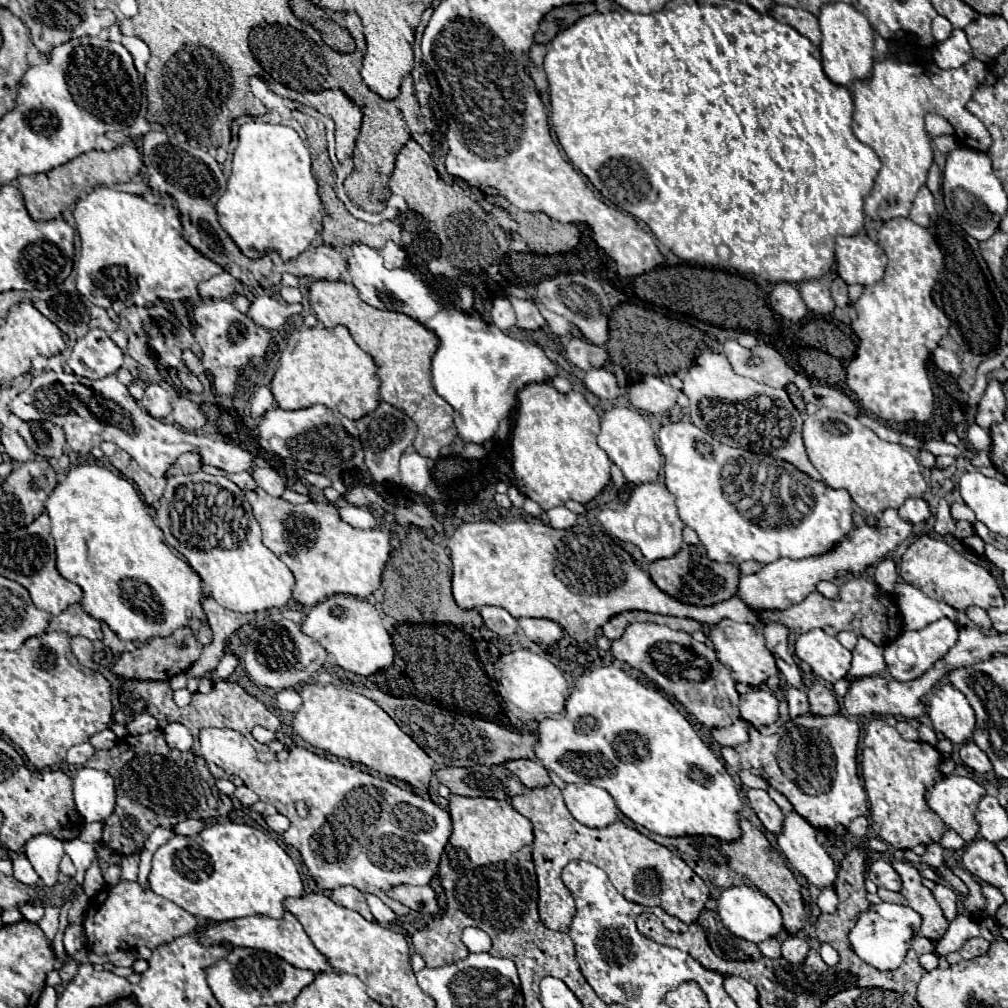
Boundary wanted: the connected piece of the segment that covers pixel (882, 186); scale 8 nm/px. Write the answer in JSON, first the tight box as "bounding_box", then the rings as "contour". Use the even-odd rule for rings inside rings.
{"bounding_box":[852,56,992,222],"contour":[[[888,56],[886,60],[874,62],[872,76],[854,82],[854,124],[858,128],[852,130],[856,138],[868,144],[882,160],[874,190],[864,202],[864,210],[872,220],[888,222],[898,216],[908,216],[916,192],[926,184],[932,166],[932,144],[924,130],[924,116],[928,112],[946,118],[954,126],[962,146],[988,152],[992,138],[986,126],[964,108],[978,84],[984,82],[984,76],[986,64],[974,58],[956,70],[942,70],[936,66],[936,72],[926,72],[924,66]]]}

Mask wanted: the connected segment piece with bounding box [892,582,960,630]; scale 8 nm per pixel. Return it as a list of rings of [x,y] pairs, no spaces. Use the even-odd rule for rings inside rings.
[[[896,582],[892,596],[900,610],[904,630],[920,630],[940,618],[950,618],[956,626],[960,626],[958,612],[952,606],[948,606],[946,602],[936,602],[928,598],[918,588],[906,582]]]

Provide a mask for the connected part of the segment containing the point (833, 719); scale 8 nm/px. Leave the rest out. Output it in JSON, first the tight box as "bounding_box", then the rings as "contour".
{"bounding_box":[734,714,868,834],"contour":[[[842,714],[798,716],[770,736],[748,726],[750,740],[734,746],[734,750],[746,770],[760,768],[766,782],[782,792],[802,818],[832,834],[838,826],[848,828],[854,818],[868,814],[868,796],[856,766],[858,734],[858,724]]]}

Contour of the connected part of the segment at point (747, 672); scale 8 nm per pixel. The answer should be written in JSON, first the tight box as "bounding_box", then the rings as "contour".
{"bounding_box":[710,620,778,686],"contour":[[[722,620],[720,624],[716,624],[712,628],[710,642],[714,644],[718,660],[722,660],[722,664],[726,664],[726,668],[730,670],[734,680],[740,682],[740,684],[762,686],[762,684],[766,684],[766,680],[770,676],[778,674],[776,660],[774,660],[772,652],[766,648],[766,638],[764,638],[762,630],[752,626],[752,624],[740,624],[740,622],[732,622],[732,620]]]}

